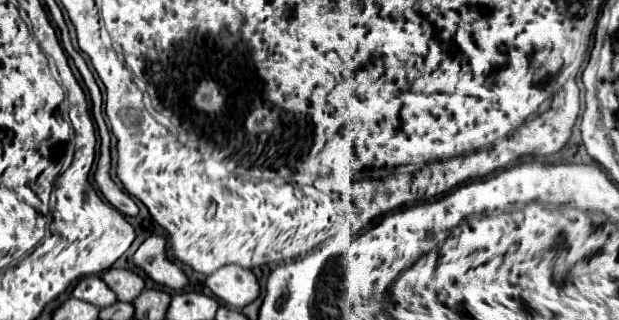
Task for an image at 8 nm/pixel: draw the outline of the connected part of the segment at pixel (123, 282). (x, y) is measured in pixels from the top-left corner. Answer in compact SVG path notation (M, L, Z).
M108 269L108 273L102 273L102 281L116 293L116 299L124 303L132 303L144 289L144 279L126 269Z

